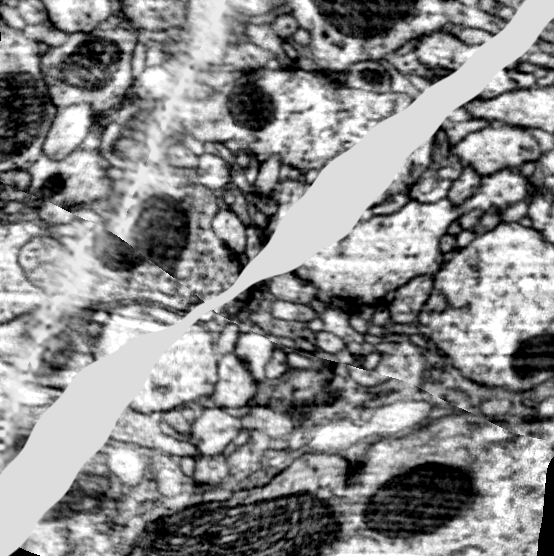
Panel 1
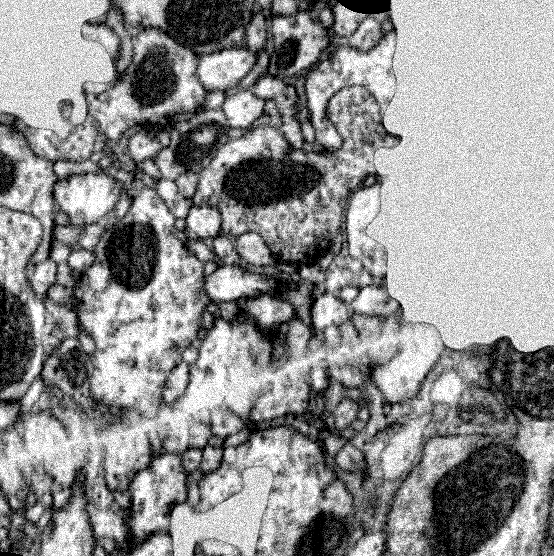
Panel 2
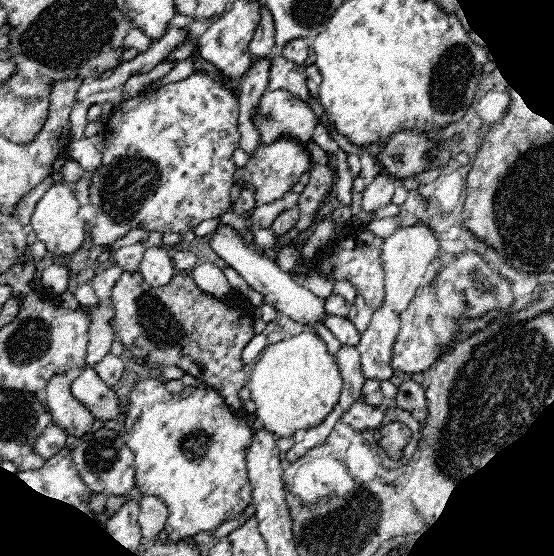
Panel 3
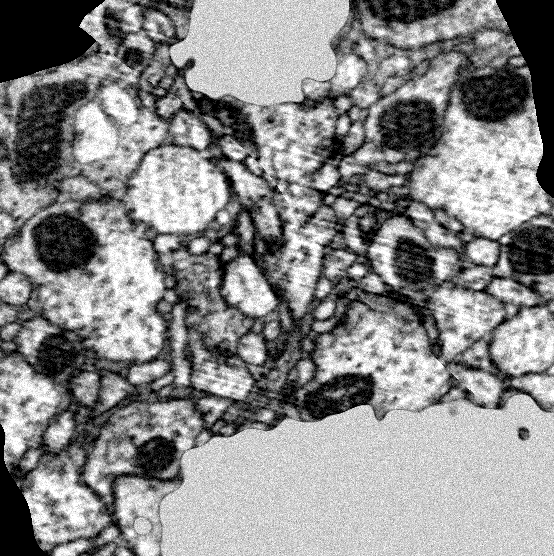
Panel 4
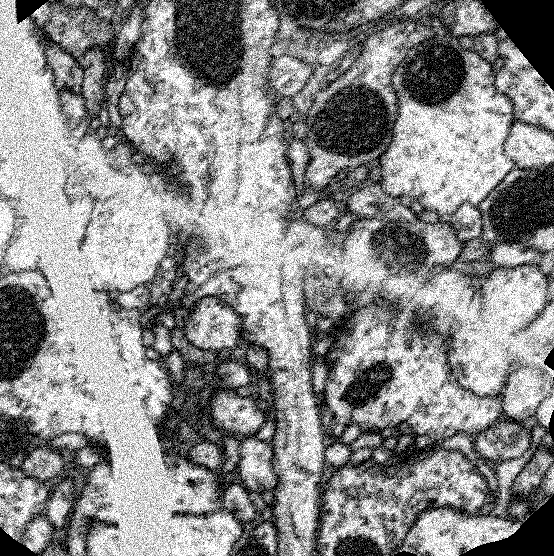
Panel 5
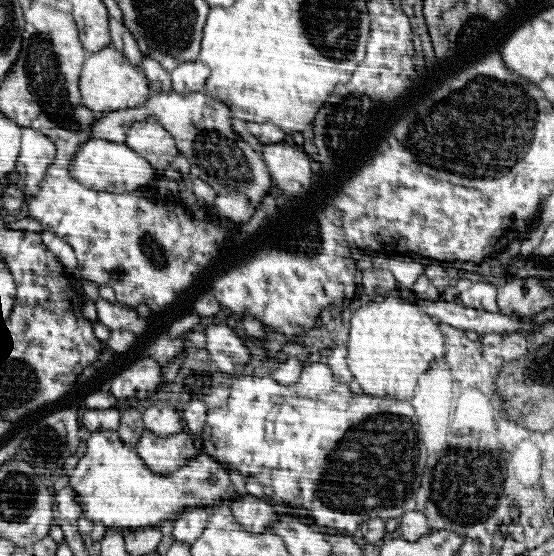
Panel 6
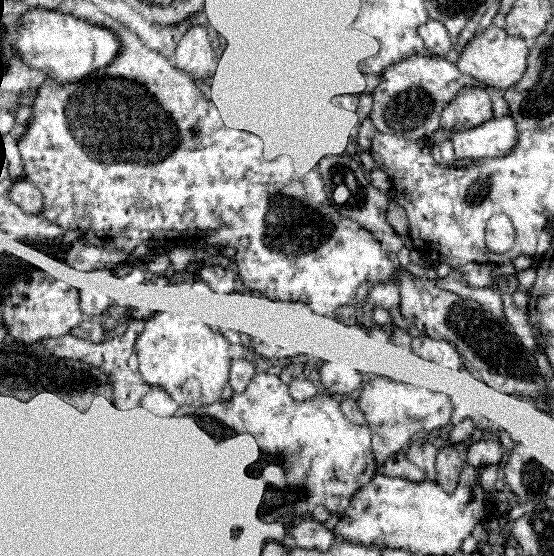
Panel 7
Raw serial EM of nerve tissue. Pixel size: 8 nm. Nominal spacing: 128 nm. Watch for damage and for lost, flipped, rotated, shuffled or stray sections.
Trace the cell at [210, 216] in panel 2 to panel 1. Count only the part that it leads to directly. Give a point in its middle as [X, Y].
[214, 172]

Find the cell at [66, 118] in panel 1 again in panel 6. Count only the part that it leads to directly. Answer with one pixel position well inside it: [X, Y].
[252, 514]

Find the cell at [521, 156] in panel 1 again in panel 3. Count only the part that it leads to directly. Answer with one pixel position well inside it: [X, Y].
[224, 44]

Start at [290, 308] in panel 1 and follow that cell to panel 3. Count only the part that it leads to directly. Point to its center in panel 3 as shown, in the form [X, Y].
[321, 175]

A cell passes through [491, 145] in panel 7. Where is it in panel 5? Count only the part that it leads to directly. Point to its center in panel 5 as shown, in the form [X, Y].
[476, 365]

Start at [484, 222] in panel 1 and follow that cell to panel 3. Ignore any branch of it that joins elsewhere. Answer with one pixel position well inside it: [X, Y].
[311, 74]

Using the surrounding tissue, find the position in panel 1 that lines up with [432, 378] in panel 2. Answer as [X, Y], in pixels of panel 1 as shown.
[326, 426]

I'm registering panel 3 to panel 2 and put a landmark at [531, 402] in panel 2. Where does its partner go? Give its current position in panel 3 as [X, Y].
[509, 327]

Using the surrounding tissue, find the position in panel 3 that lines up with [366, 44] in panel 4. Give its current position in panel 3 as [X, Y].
[467, 213]

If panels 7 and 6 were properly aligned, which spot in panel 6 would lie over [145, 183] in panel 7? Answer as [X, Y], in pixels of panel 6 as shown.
[450, 197]

